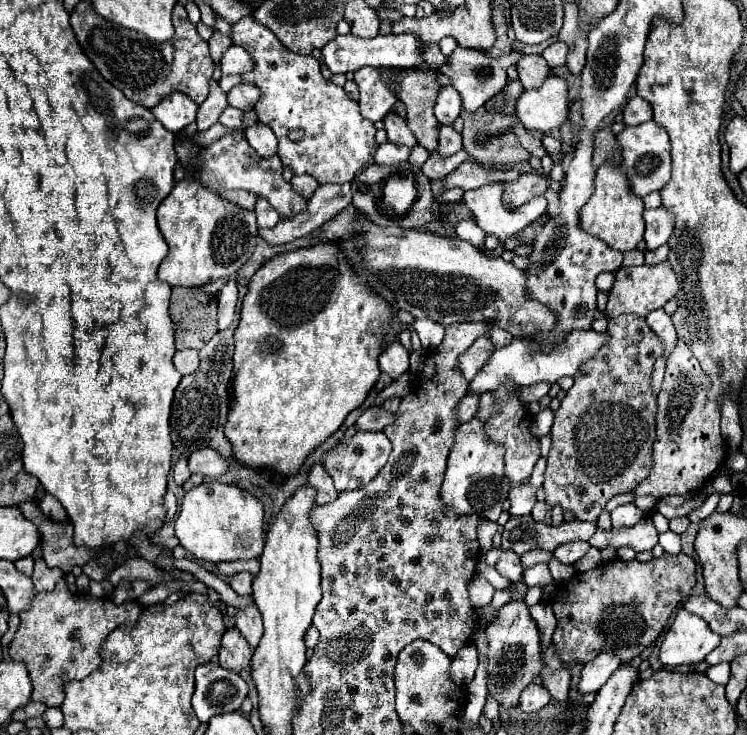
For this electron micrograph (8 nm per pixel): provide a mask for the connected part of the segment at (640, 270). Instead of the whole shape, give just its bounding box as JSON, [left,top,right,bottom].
[607,262,679,318]

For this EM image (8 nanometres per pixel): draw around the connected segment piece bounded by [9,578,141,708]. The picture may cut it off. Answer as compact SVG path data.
M65 578L57 580L53 592L39 592L33 598L31 610L21 614L19 630L9 646L11 660L19 660L27 664L33 694L31 700L39 700L47 706L59 708L63 702L63 684L67 678L83 680L101 664L101 646L105 638L119 628L123 622L137 622L141 606L135 602L125 602L123 606L115 606L109 598L93 598L71 594Z

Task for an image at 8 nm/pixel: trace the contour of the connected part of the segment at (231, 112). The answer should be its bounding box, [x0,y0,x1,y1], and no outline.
[219,106,243,128]

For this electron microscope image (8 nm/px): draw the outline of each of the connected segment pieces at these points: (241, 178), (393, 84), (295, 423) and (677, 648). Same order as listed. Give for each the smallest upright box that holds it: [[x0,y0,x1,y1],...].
[[199,132,305,216],[381,44,447,154],[225,242,393,474],[659,608,721,668]]

